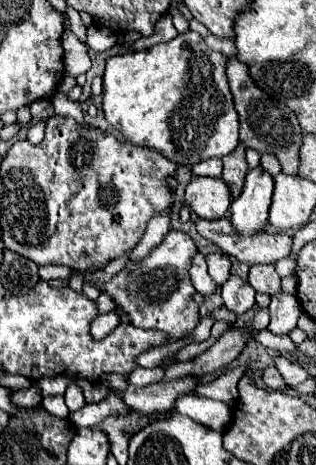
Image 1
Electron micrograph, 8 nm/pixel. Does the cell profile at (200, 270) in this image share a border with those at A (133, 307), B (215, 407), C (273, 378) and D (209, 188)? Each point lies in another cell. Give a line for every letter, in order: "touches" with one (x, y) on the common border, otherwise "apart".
A: touches (189, 273)
B: apart
C: apart
D: apart

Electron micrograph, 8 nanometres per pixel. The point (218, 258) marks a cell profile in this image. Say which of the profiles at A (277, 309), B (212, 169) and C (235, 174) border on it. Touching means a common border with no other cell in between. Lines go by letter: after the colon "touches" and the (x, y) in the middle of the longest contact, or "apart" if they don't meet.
A: apart
B: apart
C: apart

